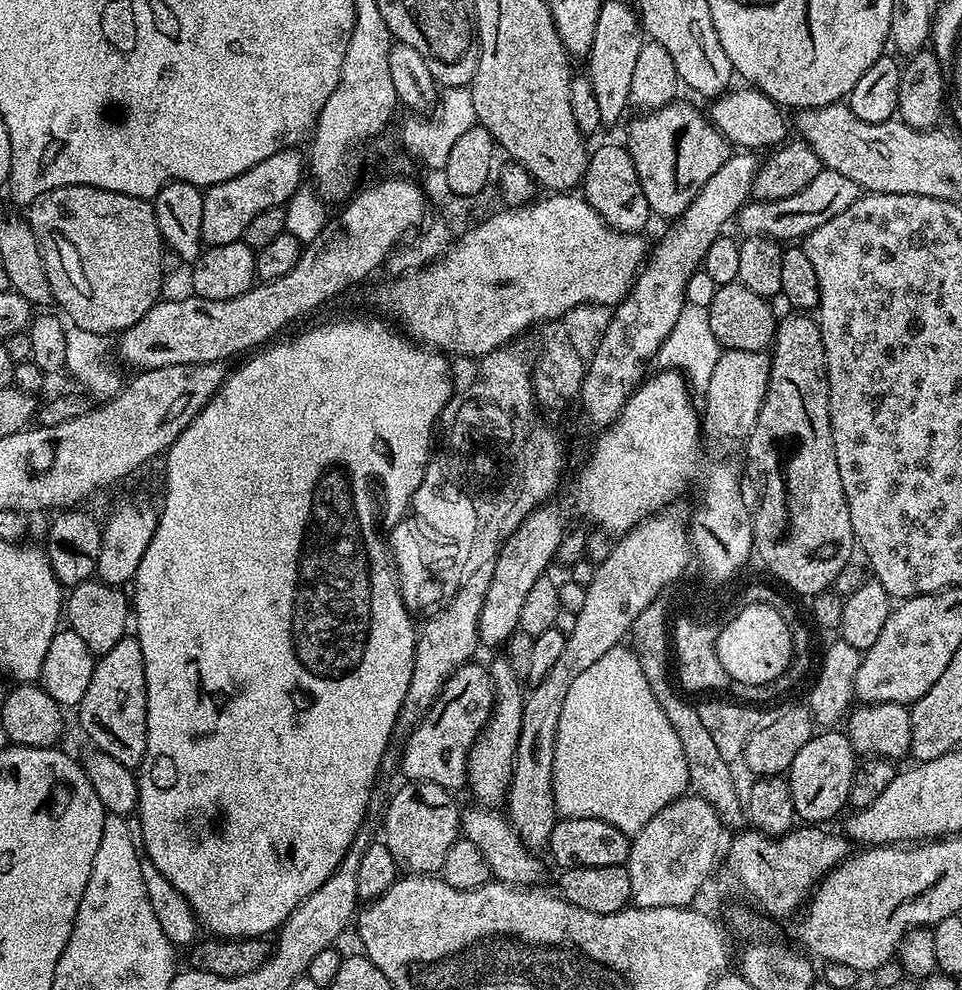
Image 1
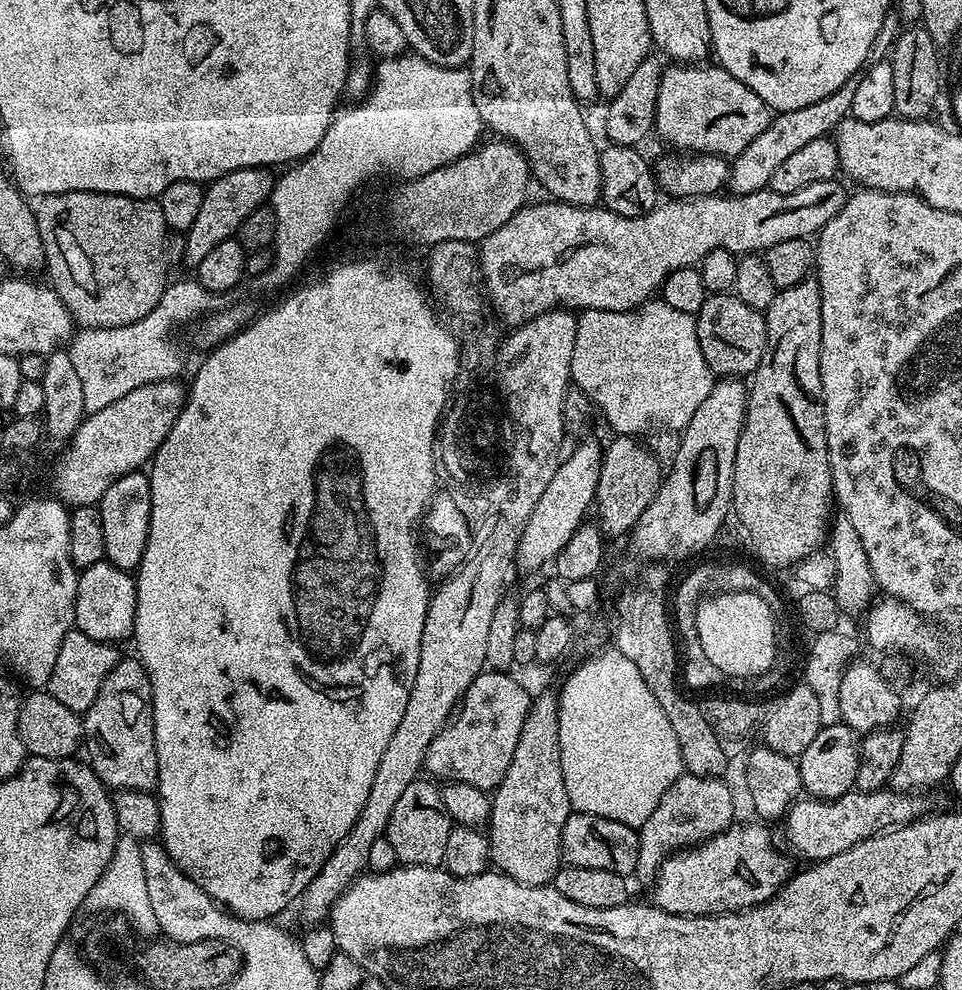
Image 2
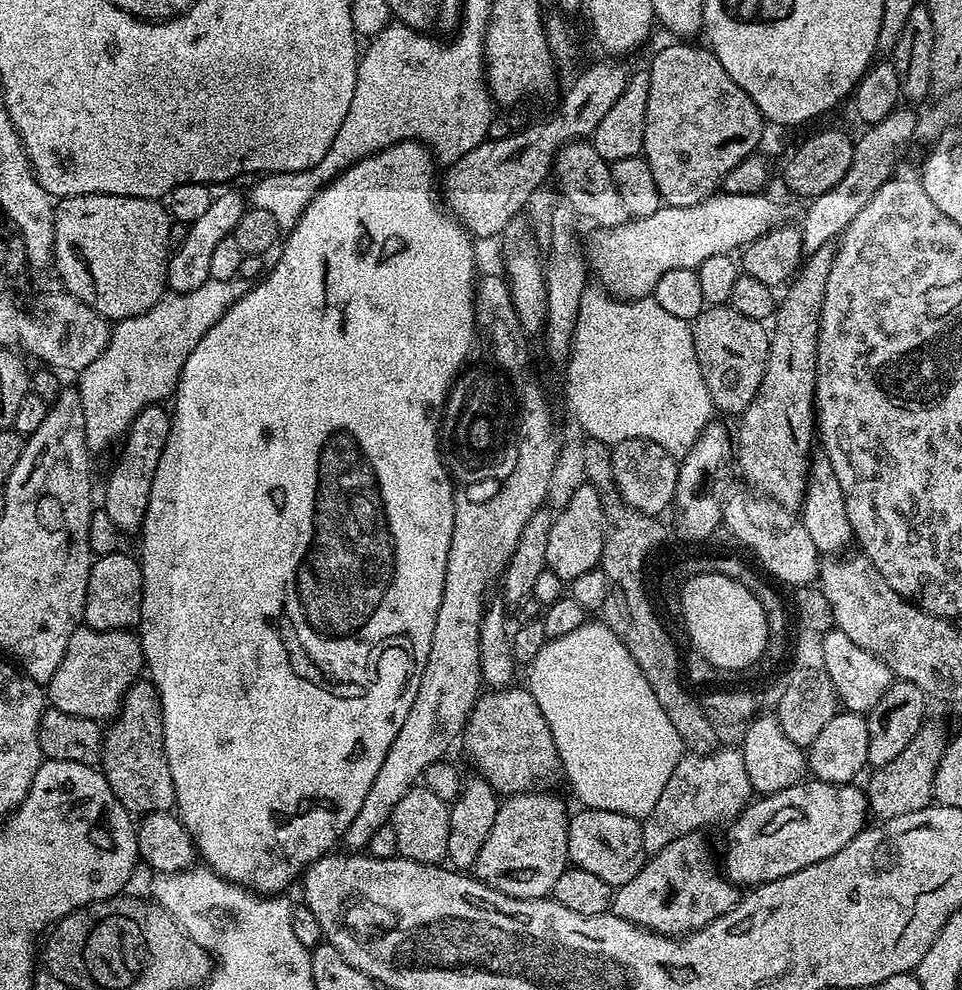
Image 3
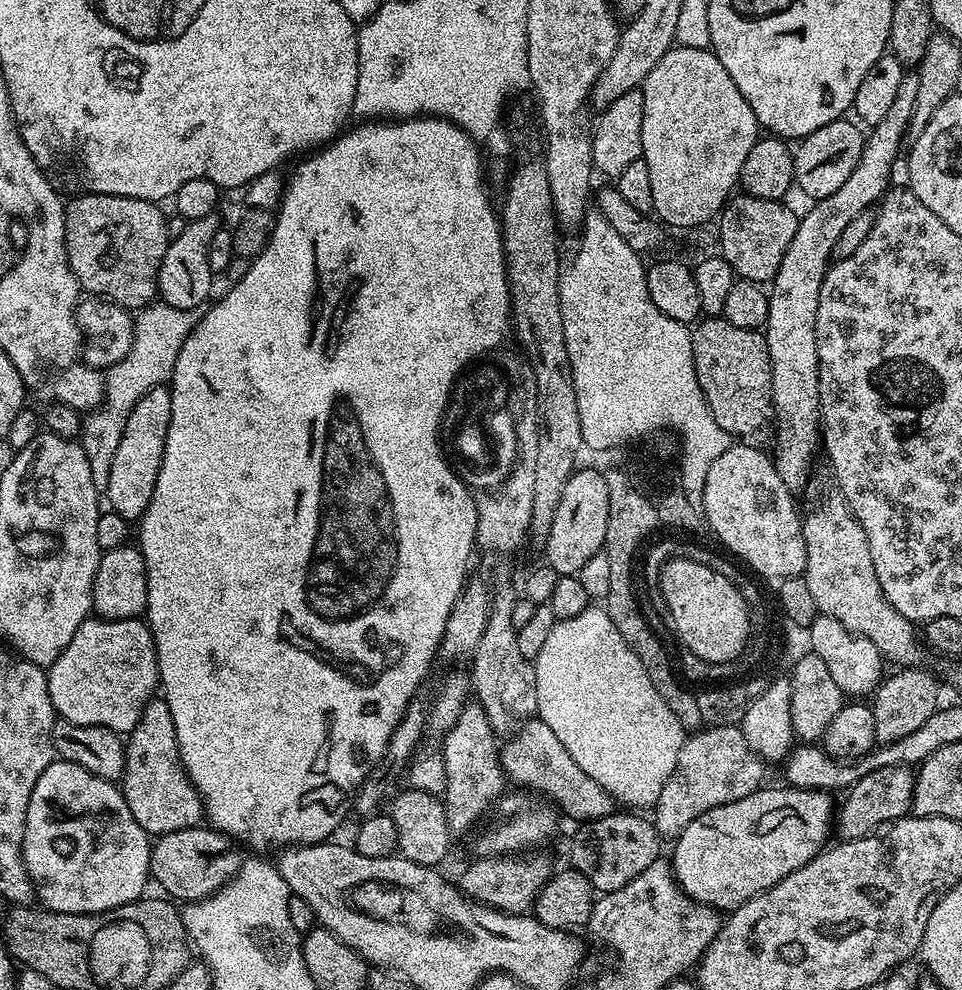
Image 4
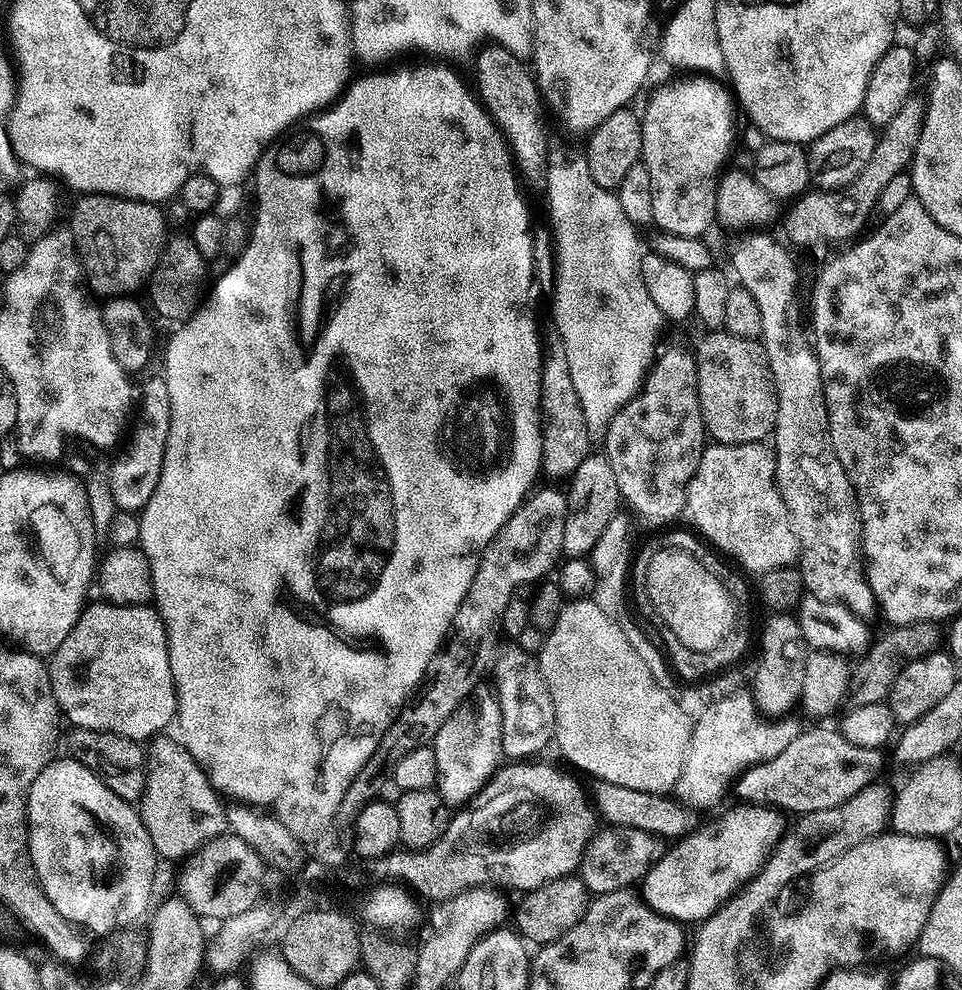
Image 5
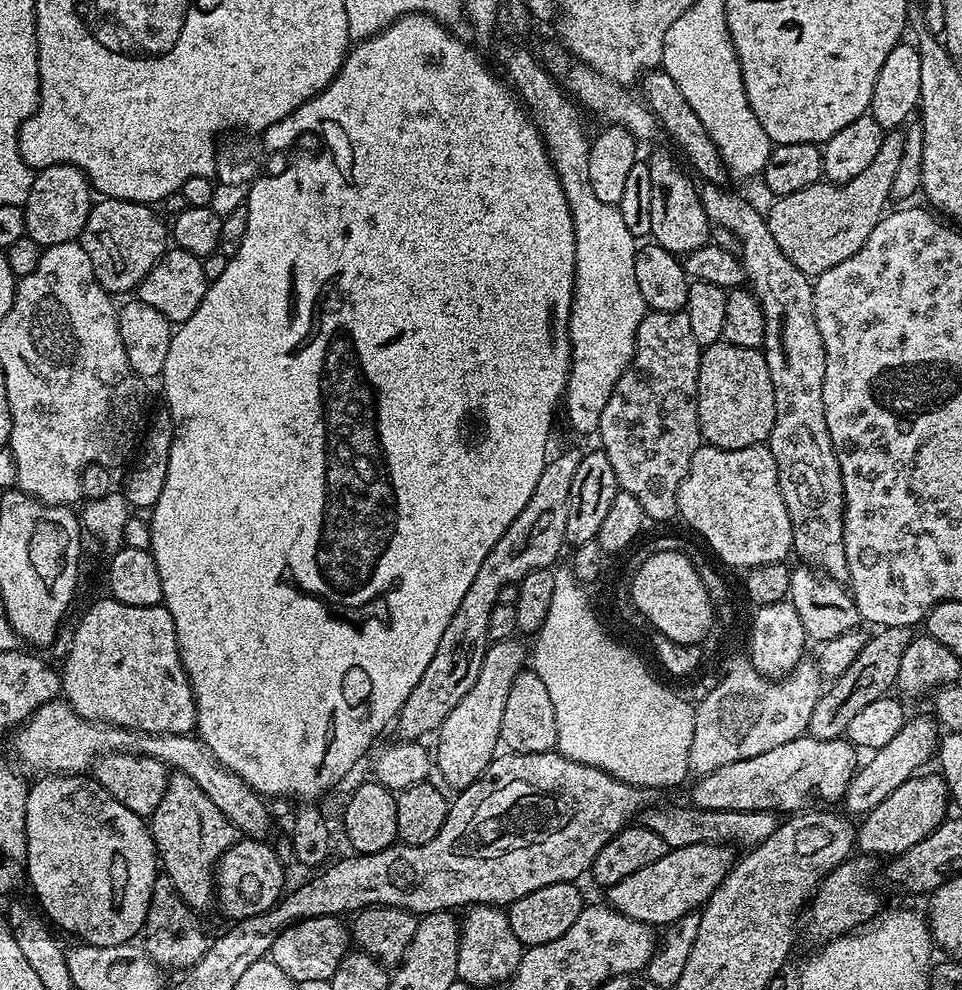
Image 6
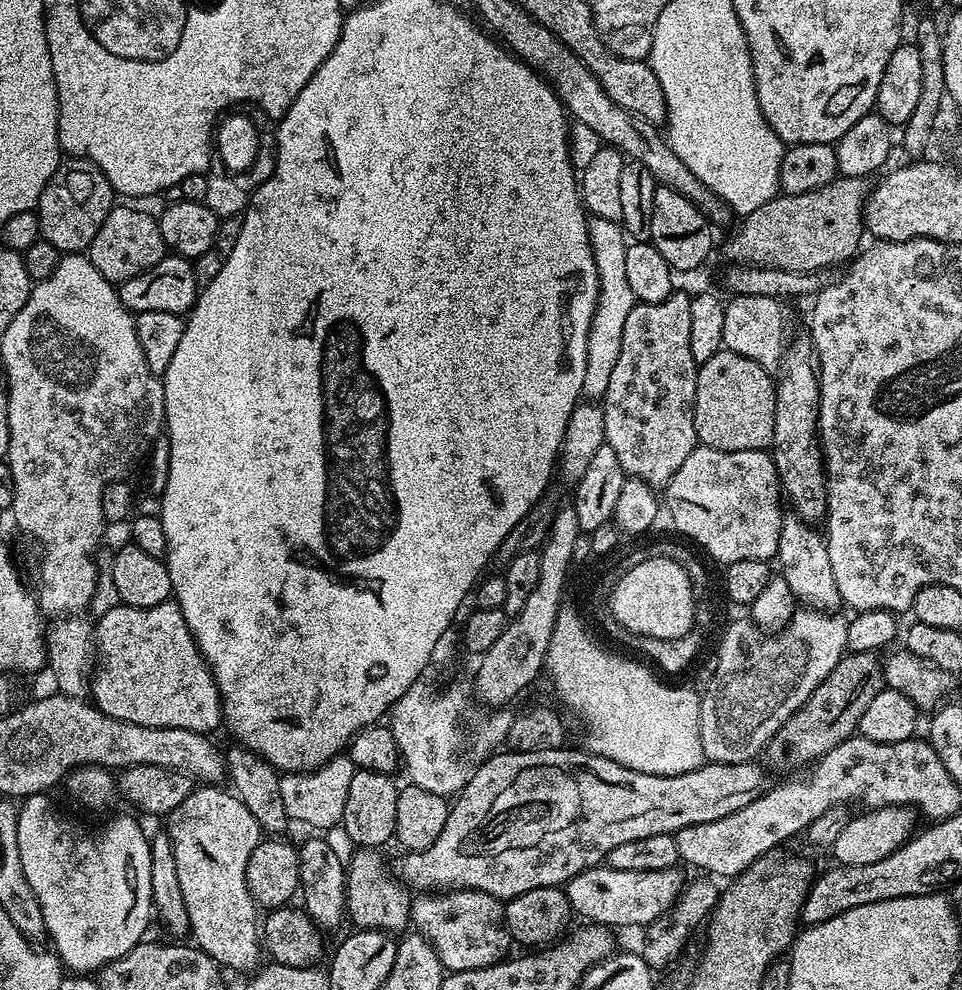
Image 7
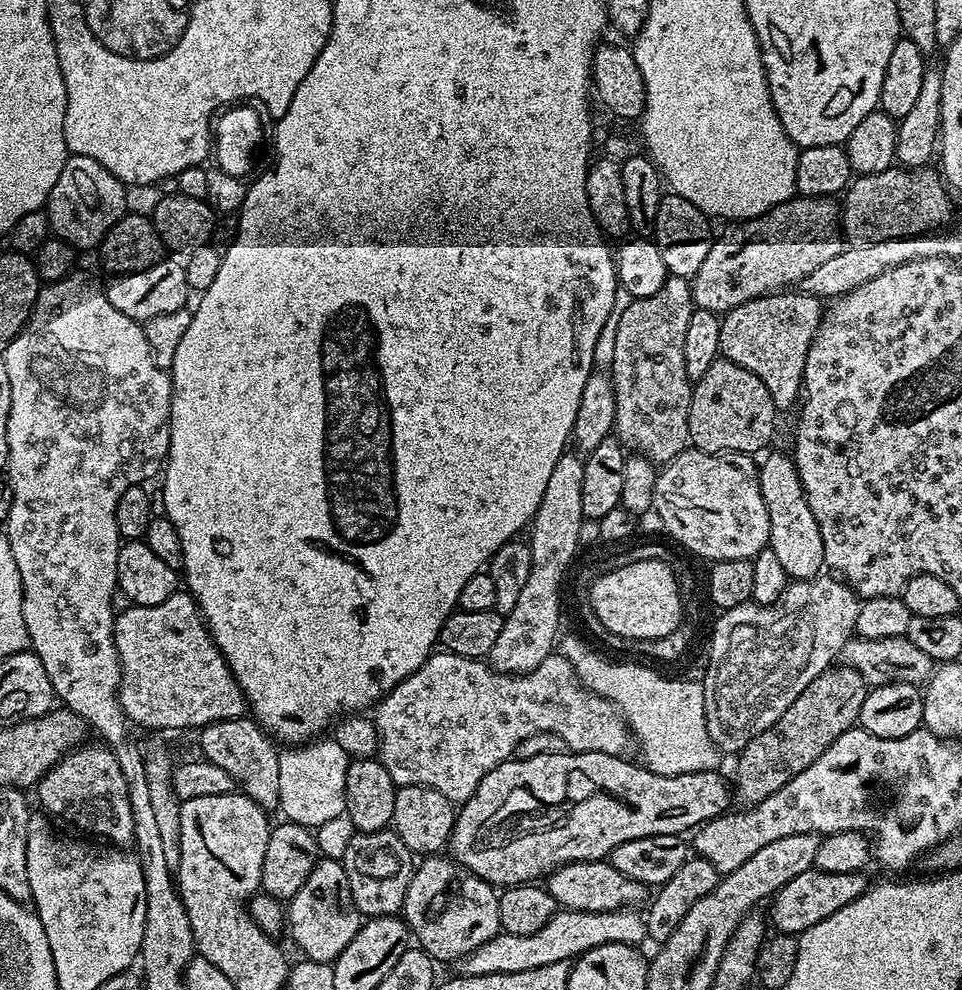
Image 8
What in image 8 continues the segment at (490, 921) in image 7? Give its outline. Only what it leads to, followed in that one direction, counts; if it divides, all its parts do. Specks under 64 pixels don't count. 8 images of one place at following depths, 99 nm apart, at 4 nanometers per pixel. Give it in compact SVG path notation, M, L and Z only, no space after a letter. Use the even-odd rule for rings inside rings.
M444 854L425 856L415 865L410 890L406 890L402 919L415 943L436 962L459 962L502 931L497 889L461 870ZM448 892L456 893L448 896Z

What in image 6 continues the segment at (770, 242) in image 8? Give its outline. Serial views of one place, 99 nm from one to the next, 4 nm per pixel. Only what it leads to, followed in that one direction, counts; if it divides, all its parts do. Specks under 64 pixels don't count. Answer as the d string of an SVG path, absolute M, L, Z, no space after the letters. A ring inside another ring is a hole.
M889 131L882 146L878 146L878 155L870 161L866 170L862 170L862 174L858 174L858 178L850 178L850 182L845 184L811 184L802 190L794 190L794 194L778 196L771 201L773 204L766 208L768 229L774 236L774 242L778 244L778 250L782 250L782 254L786 254L786 258L790 258L790 262L794 262L798 270L805 272L809 278L815 278L830 270L830 266L838 266L838 262L846 262L846 258L862 250L866 238L870 238L870 230L878 226L881 216L885 215L889 207L887 204L890 204L893 179L897 175L898 166L901 165L903 142L903 131Z

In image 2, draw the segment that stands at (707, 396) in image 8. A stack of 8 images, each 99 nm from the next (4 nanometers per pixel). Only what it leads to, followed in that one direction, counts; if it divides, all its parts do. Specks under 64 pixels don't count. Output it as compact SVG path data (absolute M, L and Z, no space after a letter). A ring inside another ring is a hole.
M718 292L708 295L695 318L702 354L713 377L744 378L755 372L758 362L762 362L768 337L761 309L746 306L746 302L742 302L742 298L732 292Z

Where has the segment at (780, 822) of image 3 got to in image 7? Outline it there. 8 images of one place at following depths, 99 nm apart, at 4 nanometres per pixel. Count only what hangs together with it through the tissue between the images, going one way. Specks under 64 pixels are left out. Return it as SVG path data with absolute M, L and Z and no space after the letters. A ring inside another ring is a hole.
M607 866L591 868L568 881L566 885L568 901L573 913L577 917L580 915L581 921L590 924L602 924L612 930L632 928L635 924L646 926L650 922L654 922L654 918L658 918L666 910L670 910L672 903L684 891L686 876L683 876L680 871L679 867L666 870L614 870Z

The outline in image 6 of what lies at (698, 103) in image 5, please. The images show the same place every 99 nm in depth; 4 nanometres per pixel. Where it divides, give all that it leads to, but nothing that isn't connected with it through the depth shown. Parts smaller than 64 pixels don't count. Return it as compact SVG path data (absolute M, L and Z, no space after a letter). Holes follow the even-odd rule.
M656 152L647 161L650 166L650 230L651 239L666 250L677 254L687 254L709 243L710 233L706 210L702 210L697 185L692 185L693 177L683 172L672 161L668 152Z

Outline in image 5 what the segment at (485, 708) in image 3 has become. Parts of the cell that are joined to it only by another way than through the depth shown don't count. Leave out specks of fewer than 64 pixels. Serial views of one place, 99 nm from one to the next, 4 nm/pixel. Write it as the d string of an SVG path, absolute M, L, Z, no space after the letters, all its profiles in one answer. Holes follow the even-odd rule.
M593 779L586 792L597 817L608 826L626 826L634 830L646 830L650 834L672 842L687 836L698 826L697 809L685 808L671 795L646 794L646 790L630 790L630 786L618 786L618 782Z

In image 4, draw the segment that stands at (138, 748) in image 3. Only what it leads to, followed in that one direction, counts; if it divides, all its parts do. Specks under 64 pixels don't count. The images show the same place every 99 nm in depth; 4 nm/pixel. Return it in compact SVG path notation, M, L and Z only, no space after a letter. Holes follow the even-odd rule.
M163 698L149 700L138 726L127 733L122 791L126 806L130 806L130 814L134 814L134 822L138 822L149 837L195 828L201 823L204 804L182 766L178 734L174 734L174 717Z

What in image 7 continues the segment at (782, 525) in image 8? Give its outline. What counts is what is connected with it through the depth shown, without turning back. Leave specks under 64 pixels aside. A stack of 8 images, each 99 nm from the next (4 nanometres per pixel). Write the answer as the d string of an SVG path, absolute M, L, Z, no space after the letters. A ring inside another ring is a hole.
M794 514L784 516L784 525L778 538L778 550L775 559L780 560L782 575L786 586L801 605L813 610L836 610L842 601L838 594L838 586L834 582L834 566L830 566L828 542L813 525L805 524Z

